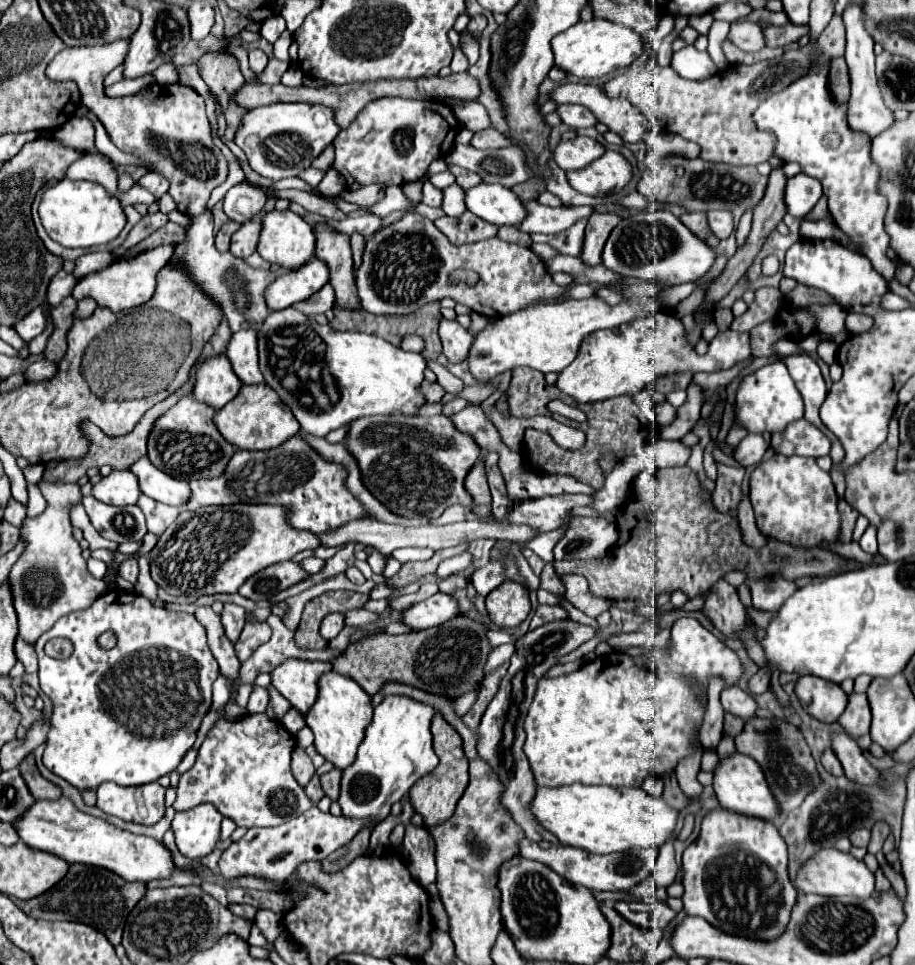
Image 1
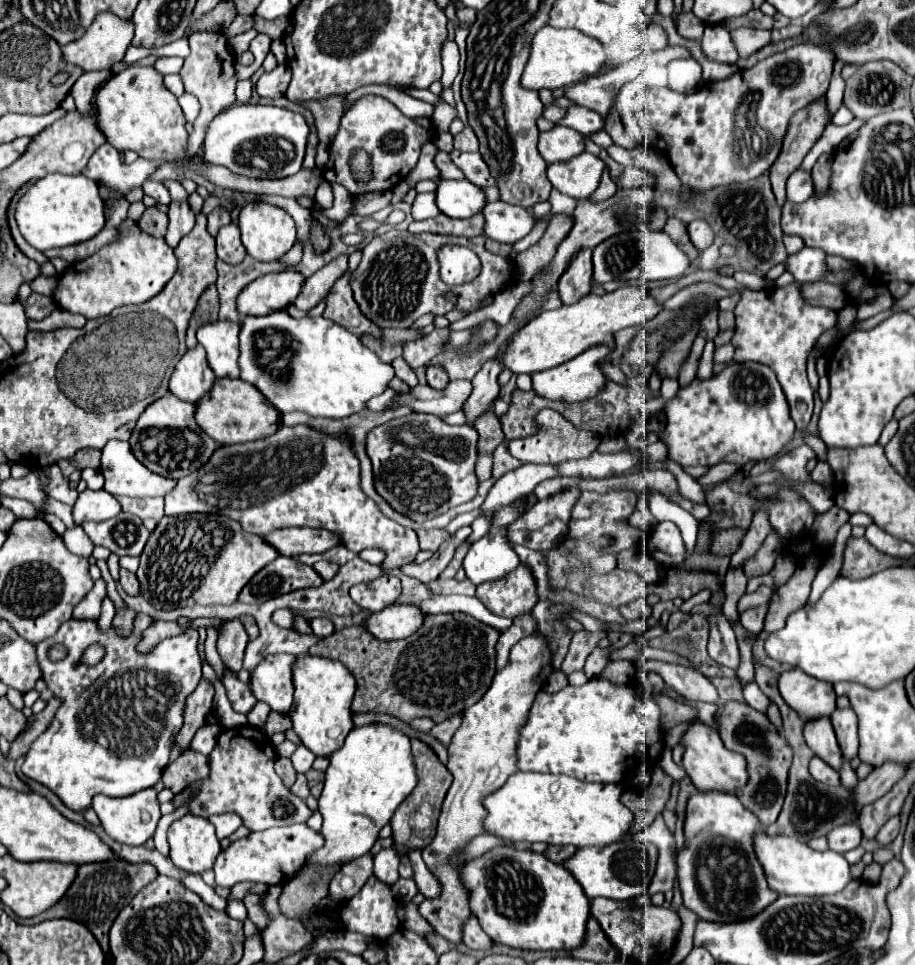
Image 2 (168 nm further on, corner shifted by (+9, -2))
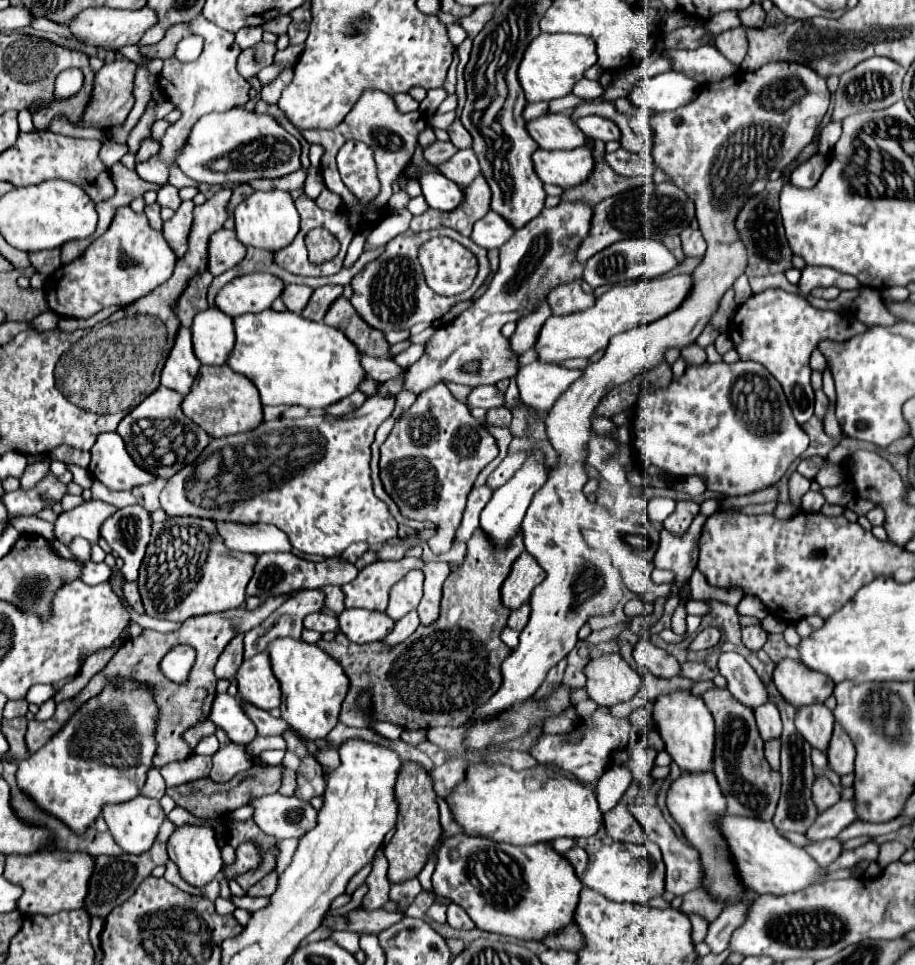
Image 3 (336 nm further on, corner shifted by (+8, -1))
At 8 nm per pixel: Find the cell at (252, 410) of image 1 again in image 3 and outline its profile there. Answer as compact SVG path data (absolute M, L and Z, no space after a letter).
M201 366L189 394L183 396L181 410L211 438L249 432L263 420L263 408L257 396L257 388L249 378L229 370L227 366Z

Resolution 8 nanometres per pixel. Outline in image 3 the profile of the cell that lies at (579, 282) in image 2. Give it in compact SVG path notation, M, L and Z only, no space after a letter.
M581 280L567 284L565 288L555 288L547 300L553 316L567 316L573 312L581 312L595 304L595 298L581 290Z

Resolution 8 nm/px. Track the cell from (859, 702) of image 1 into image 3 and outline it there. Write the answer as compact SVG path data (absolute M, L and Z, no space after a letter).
M835 724L833 738L831 738L829 748L827 748L825 754L827 754L827 766L829 766L829 770L837 772L839 776L845 776L845 774L853 772L855 748L853 748L849 736L843 732L843 728L839 724Z

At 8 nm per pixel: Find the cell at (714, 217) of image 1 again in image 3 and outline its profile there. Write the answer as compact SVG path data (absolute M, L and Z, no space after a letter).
M685 228L685 232L681 232L681 246L683 246L683 252L685 256L697 256L701 258L705 254L705 240L701 236L699 230L693 230L693 228Z

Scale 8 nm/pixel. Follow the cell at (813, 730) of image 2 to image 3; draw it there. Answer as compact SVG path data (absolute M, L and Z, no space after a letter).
M813 704L813 706L803 706L797 710L795 716L795 726L797 730L805 736L805 740L813 746L825 752L831 732L833 732L833 712L825 704Z

